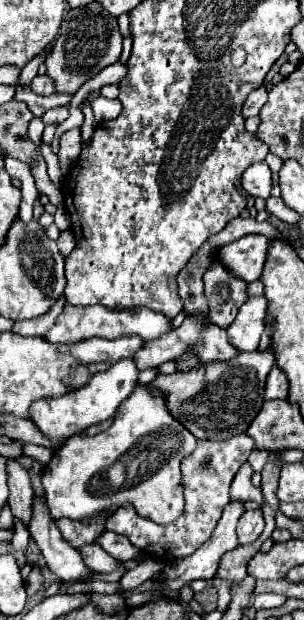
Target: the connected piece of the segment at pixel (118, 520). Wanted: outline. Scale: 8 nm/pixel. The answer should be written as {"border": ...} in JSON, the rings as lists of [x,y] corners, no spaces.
{"border":[[[236,434],[228,440],[212,442],[198,440],[198,446],[192,454],[182,460],[182,486],[184,486],[184,512],[172,524],[154,524],[152,520],[142,518],[132,504],[122,504],[106,522],[106,528],[124,534],[136,548],[142,548],[148,556],[162,559],[162,562],[173,562],[190,556],[198,550],[212,534],[218,524],[222,508],[230,502],[230,484],[240,470],[240,466],[248,460],[254,450],[254,440],[246,434]]]}

